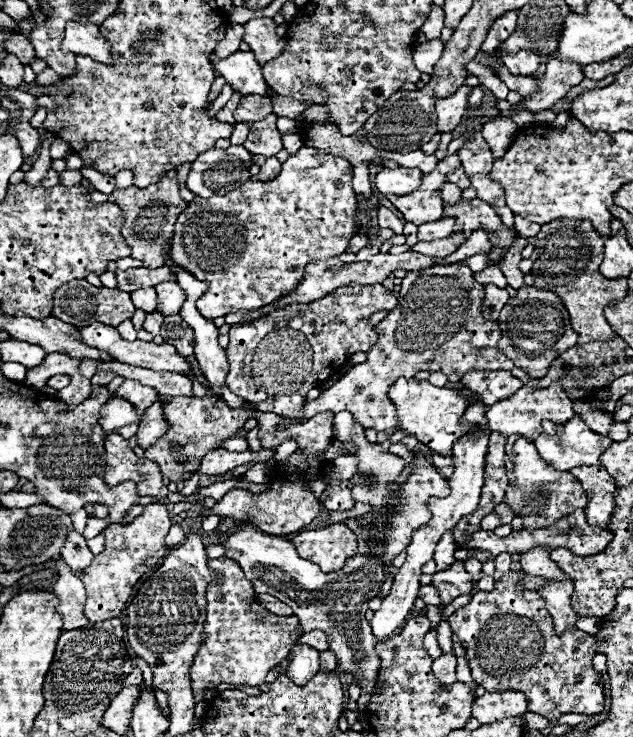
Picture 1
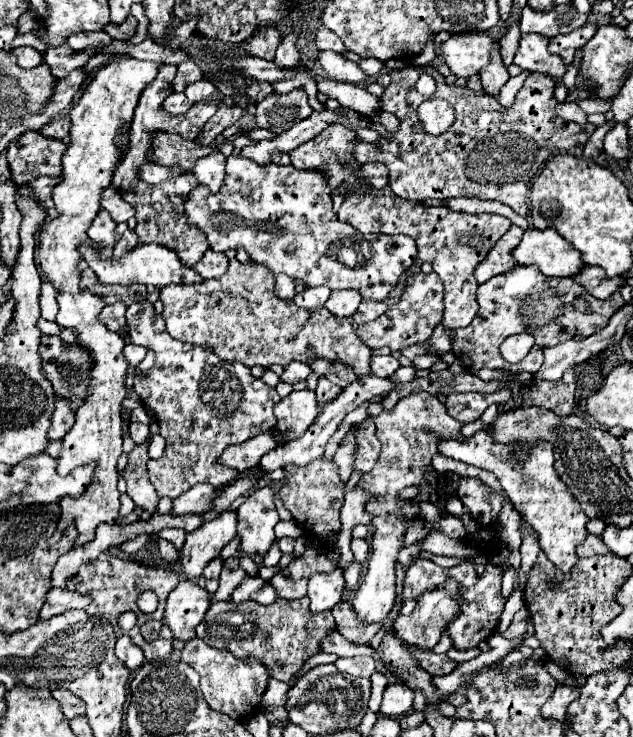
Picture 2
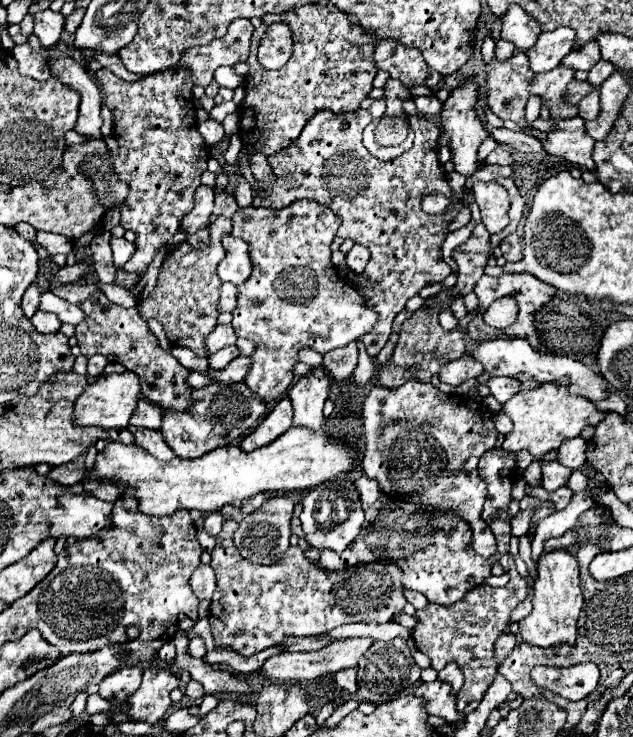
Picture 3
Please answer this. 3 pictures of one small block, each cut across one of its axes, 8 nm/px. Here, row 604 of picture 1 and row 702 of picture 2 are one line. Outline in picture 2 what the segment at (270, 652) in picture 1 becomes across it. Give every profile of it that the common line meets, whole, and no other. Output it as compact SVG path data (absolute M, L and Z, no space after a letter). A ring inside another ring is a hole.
M192 638L186 642L182 650L182 662L192 666L200 674L200 688L208 706L216 712L222 712L234 720L244 720L252 712L258 710L262 702L262 694L268 688L268 680L272 678L268 668L258 658L236 658L232 652L216 650L204 644L200 638Z

